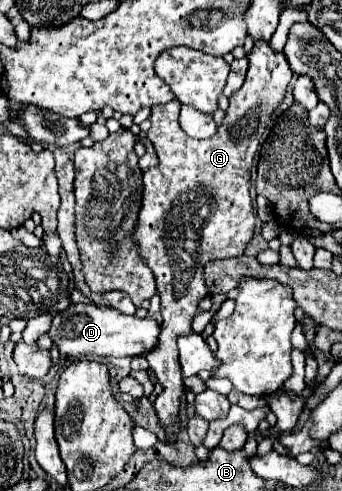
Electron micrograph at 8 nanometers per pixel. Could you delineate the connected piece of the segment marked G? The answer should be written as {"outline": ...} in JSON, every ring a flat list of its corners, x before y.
{"outline":[[256,42,248,60,250,60,250,68,248,68,246,80,244,80,242,88,230,98,230,106,224,114,224,120,212,138,188,140,186,132,178,124,181,104,176,100,154,106,152,114,150,114,152,128,148,130,148,140,154,144,154,150,158,156,158,166,144,170,142,208,140,208,138,222,134,226,136,232,132,234,132,238,136,242,138,256,154,272,156,290,158,290,160,302,162,302,160,342,152,352,146,354,146,360,150,362,150,368,154,370,158,382,164,386,162,394,158,394,158,398,154,400,154,408,156,408,162,428,170,436,178,432,176,418,178,418,180,396,184,392,176,340,182,334,190,334,192,320,200,312,198,302,208,294,206,284,202,282,202,270,204,270,206,262,218,260,218,258,240,256,254,234,256,216,254,216,254,208,252,208,252,200,250,200,250,170,252,170,254,156,260,146,260,138,266,132,266,122,270,120,274,108,282,102,286,88,292,80,292,72,290,72,290,66,288,66,284,54,272,52,266,42]]}

